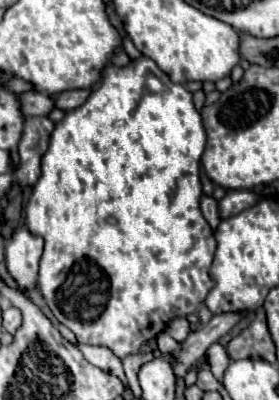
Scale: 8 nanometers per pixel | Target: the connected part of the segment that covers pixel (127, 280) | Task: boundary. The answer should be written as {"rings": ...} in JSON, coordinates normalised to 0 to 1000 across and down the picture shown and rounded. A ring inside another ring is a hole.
{"rings":[[[523,140],[473,150],[452,170],[387,165],[366,180],[358,220],[337,225],[287,270],[237,280],[229,300],[201,310],[179,345],[179,370],[151,395],[151,440],[122,460],[115,490],[93,510],[93,565],[122,590],[158,595],[158,635],[143,650],[136,695],[143,730],[201,800],[265,830],[280,860],[373,865],[401,875],[409,890],[444,900],[466,885],[495,885],[509,860],[588,830],[609,800],[703,780],[710,765],[731,755],[738,735],[760,725],[767,705],[746,690],[746,675],[767,645],[774,605],[753,560],[738,555],[738,545],[724,545],[724,530],[710,525],[710,505],[724,495],[724,460],[710,435],[720,423],[717,390],[735,365],[738,335],[724,295],[688,260],[688,235],[659,220],[659,210],[609,205],[609,195],[559,170],[559,155]]]}

